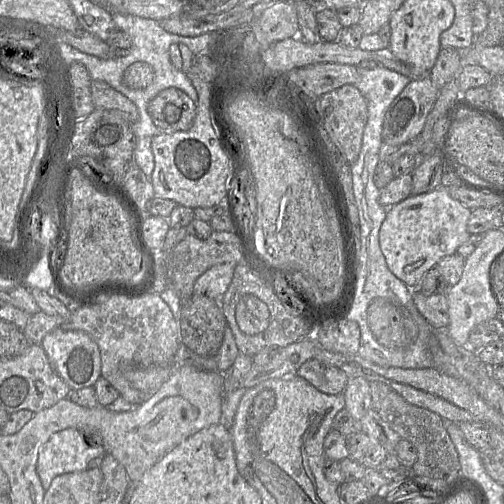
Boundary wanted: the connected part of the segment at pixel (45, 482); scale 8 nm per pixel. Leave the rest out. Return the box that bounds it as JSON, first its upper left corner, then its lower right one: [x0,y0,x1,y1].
[36,428,106,491]

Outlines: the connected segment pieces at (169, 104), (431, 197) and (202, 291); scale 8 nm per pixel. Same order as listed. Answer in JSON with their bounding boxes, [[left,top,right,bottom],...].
[[148,87,196,132],[379,186,471,289],[193,262,237,300]]

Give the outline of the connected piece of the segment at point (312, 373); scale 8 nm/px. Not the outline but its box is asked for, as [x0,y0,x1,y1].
[296,358,349,395]

